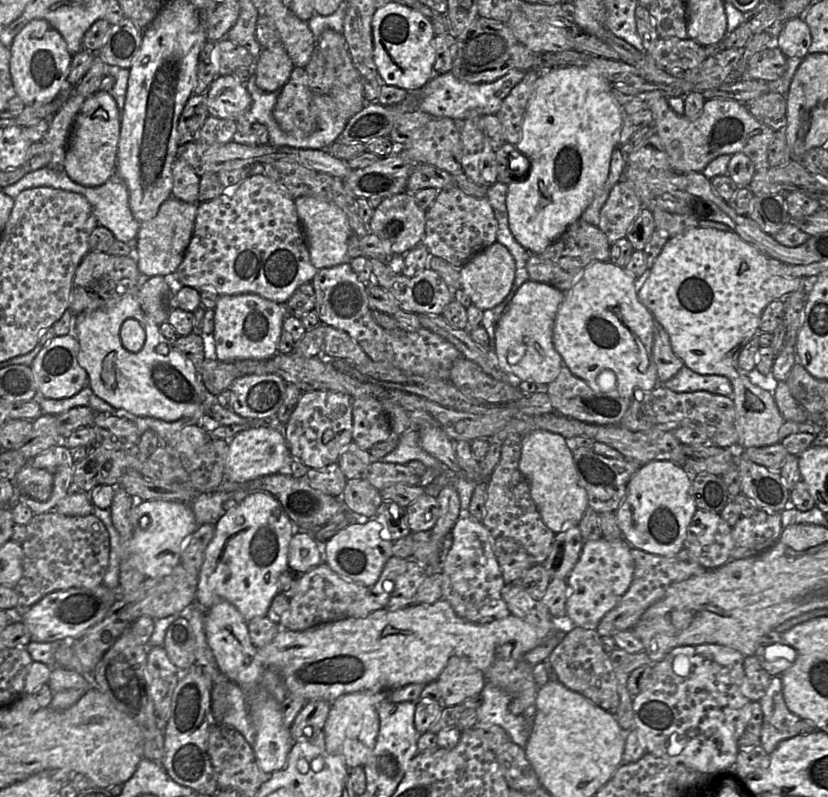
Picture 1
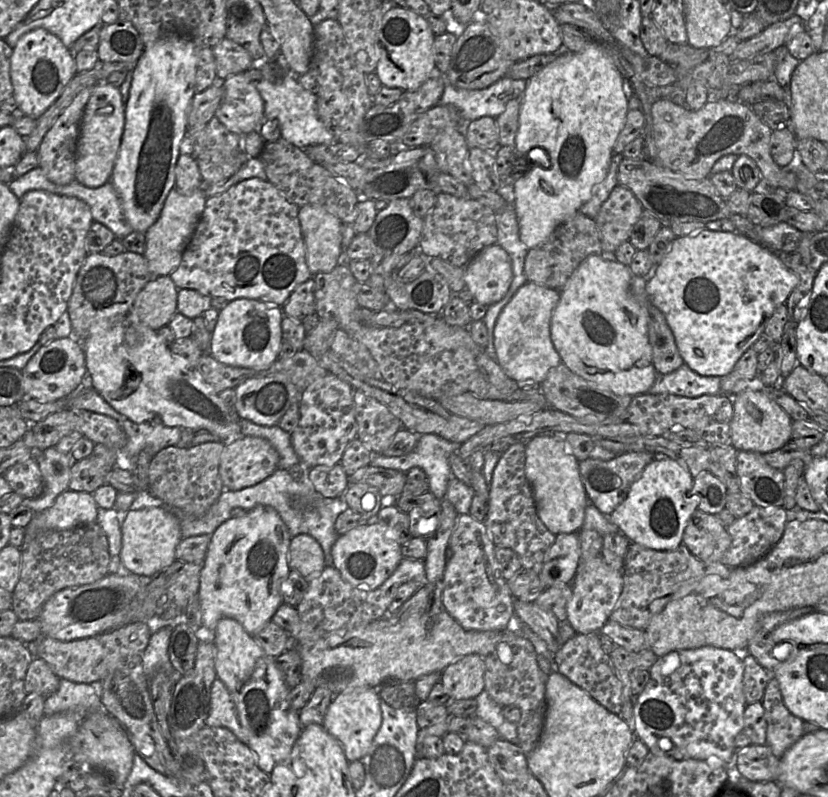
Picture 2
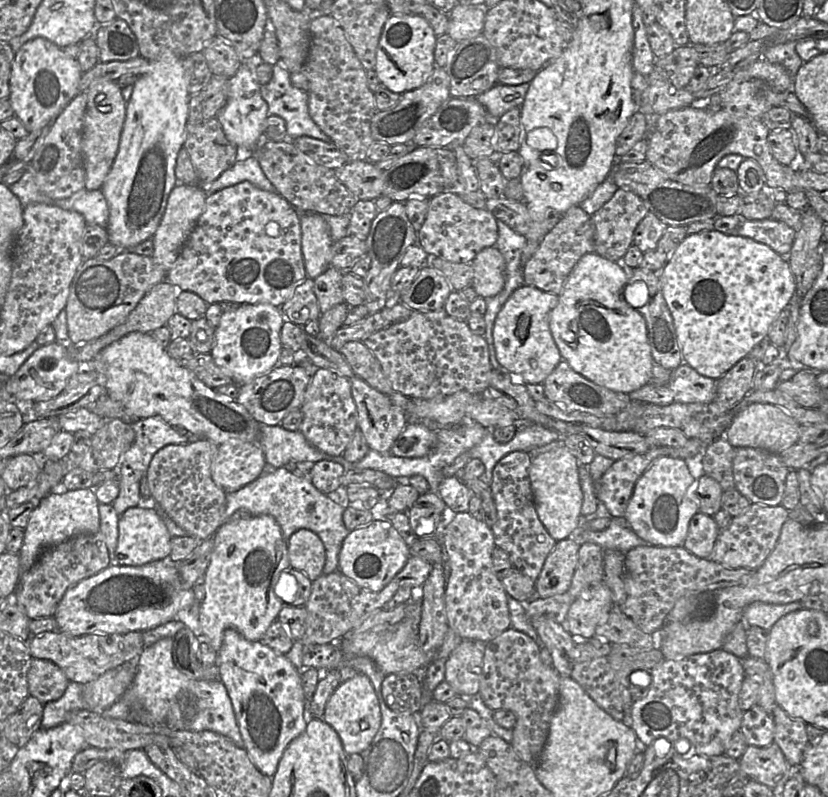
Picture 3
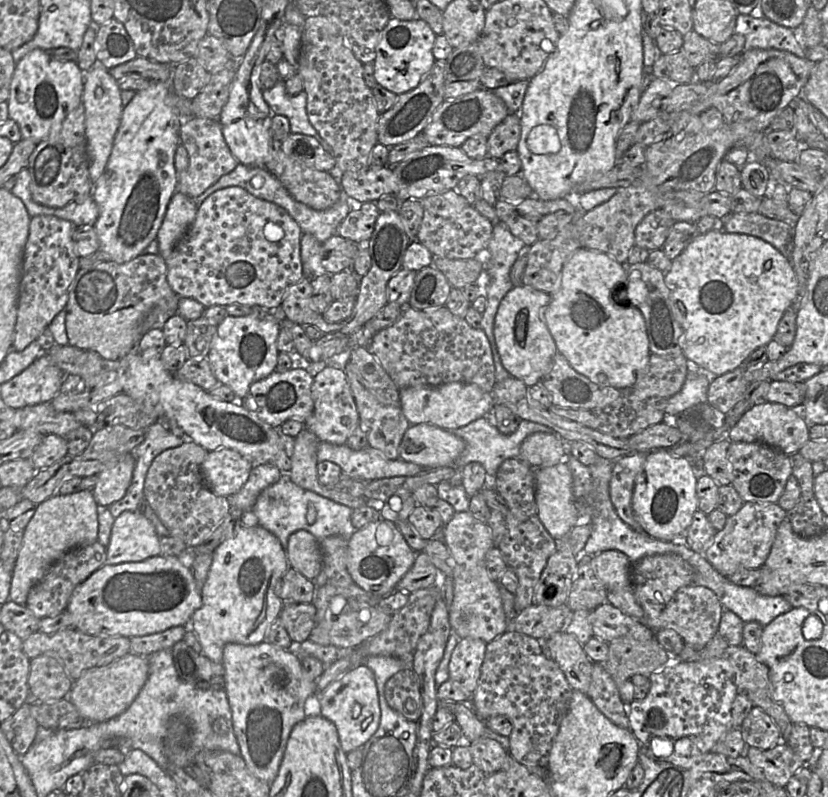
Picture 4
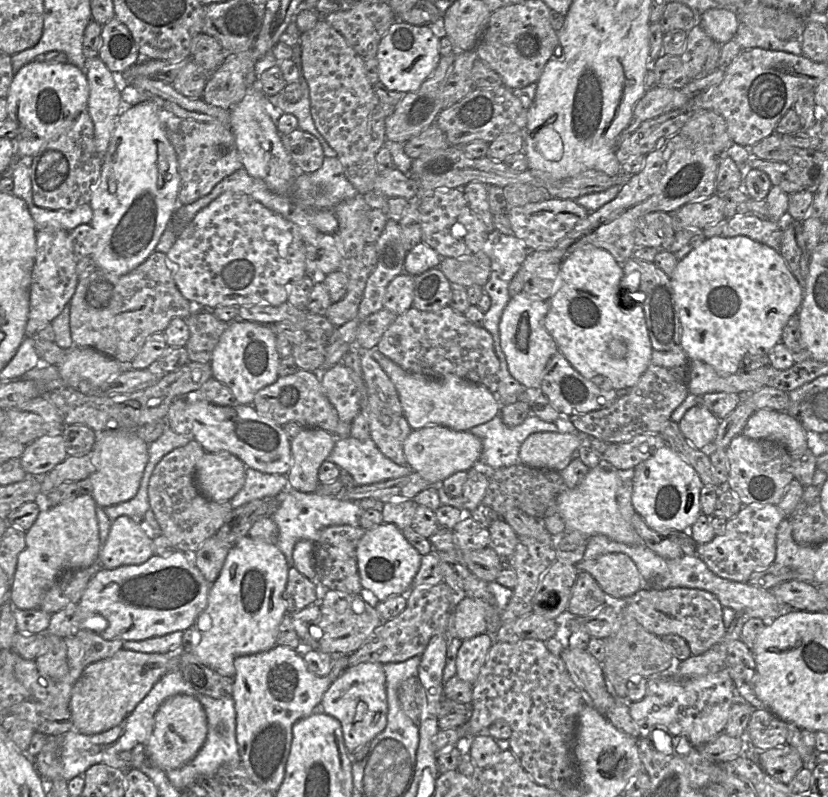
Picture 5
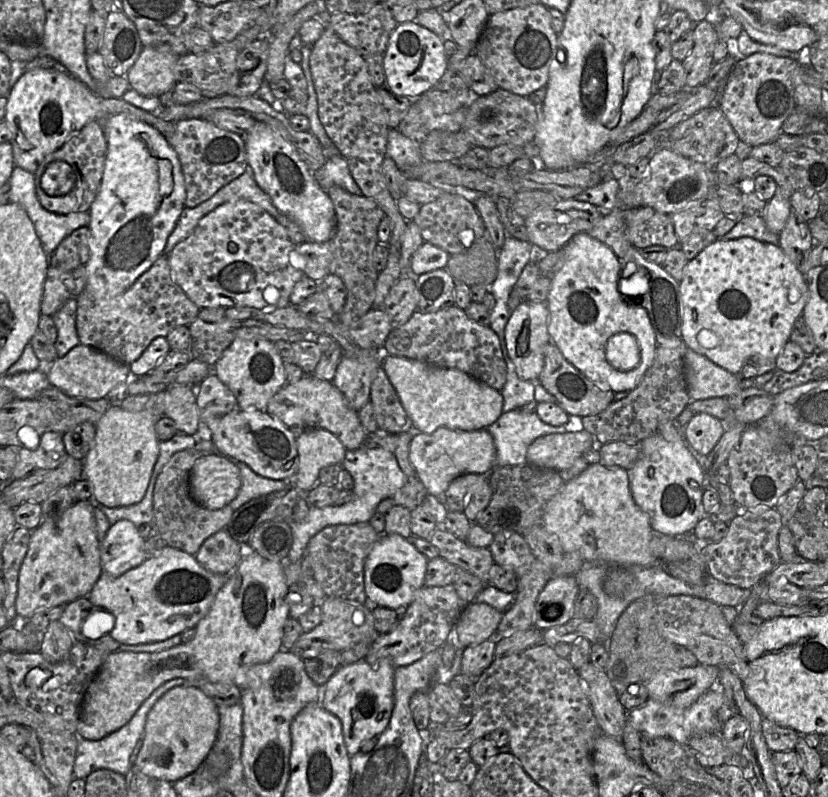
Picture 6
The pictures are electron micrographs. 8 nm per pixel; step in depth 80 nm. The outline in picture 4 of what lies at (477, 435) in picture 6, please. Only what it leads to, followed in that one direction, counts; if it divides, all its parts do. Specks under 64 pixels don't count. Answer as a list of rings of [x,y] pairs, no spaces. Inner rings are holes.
[[[415,424],[403,435],[399,457],[422,468],[454,467],[464,449],[464,441],[453,432],[432,424]]]

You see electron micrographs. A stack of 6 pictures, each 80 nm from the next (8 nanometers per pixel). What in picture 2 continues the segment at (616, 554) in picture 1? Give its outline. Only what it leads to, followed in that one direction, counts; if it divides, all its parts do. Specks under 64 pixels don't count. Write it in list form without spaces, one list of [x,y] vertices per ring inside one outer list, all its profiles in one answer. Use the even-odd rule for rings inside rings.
[[[598,555],[592,559],[580,561],[571,582],[572,595],[566,604],[567,621],[576,633],[599,632],[609,619],[623,590],[623,571],[611,568]]]

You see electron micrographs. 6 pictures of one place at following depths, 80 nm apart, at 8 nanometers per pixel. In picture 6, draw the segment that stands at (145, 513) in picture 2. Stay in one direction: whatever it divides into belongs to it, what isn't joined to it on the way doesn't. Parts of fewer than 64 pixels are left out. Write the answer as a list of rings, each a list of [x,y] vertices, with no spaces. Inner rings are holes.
[[[129,520],[112,524],[100,543],[102,572],[112,577],[138,567],[146,558],[139,530]]]

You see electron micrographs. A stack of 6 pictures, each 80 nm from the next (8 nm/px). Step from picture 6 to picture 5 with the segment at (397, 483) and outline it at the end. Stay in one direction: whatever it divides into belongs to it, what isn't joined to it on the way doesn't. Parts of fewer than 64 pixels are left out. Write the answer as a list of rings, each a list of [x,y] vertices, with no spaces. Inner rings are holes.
[[[336,438],[327,460],[335,463],[342,472],[349,473],[356,486],[395,479],[412,472],[408,465],[398,465],[387,458],[371,438]],[[291,486],[285,487],[277,496],[278,508],[271,516],[279,530],[277,547],[283,553],[288,563],[288,567],[293,565],[293,549],[300,540],[309,540],[314,543],[317,533],[329,526],[350,525],[360,526],[360,516],[364,509],[353,501],[346,501],[329,496],[321,496],[314,493],[304,493],[293,489]]]

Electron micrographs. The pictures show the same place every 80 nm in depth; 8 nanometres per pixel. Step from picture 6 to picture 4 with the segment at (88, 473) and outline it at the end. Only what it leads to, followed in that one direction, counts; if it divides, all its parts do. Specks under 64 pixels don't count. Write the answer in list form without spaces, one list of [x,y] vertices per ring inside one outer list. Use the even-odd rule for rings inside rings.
[[[131,453],[121,455],[110,467],[100,472],[92,494],[98,505],[110,506],[124,497],[131,484],[135,460]]]

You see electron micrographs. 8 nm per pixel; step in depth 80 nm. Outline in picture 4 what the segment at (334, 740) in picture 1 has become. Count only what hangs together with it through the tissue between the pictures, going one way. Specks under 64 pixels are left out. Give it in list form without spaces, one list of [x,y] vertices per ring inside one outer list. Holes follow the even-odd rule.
[[[360,665],[330,684],[319,699],[320,715],[336,726],[345,753],[362,747],[377,731],[381,717],[379,696],[374,674],[366,665]]]

